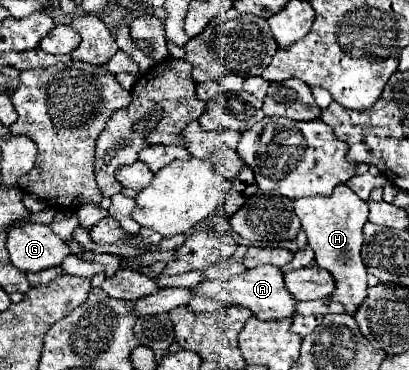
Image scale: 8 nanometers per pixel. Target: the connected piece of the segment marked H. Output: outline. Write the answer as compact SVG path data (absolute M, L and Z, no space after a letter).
M338 184L332 196L308 196L294 200L294 212L308 234L308 244L314 250L318 268L324 268L334 278L330 300L340 302L346 314L354 314L366 298L366 266L360 258L362 228L368 220L368 204L360 200L346 184Z

